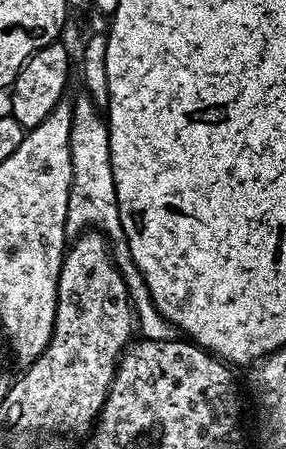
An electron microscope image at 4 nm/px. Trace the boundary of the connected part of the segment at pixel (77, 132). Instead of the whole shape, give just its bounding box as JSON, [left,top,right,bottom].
[67,96,176,341]

